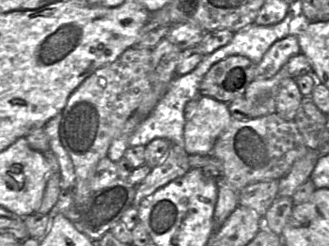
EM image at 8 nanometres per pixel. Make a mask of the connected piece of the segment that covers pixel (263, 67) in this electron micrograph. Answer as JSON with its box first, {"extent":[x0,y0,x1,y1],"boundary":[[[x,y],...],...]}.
{"extent":[254,34,300,80],"boundary":[[[289,34],[287,37],[276,41],[256,65],[254,80],[272,78],[291,57],[300,52],[298,38],[295,35]]]}

